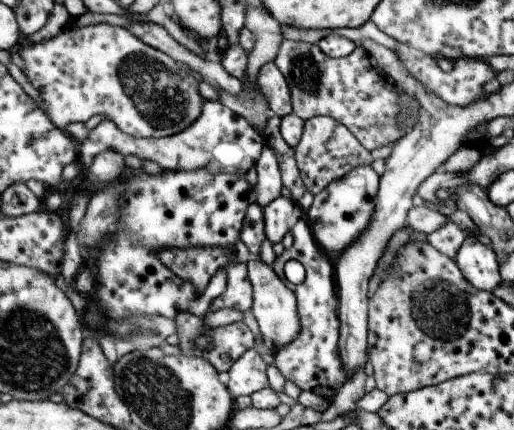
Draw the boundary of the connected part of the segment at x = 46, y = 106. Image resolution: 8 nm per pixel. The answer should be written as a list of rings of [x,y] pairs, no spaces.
[[[71,16],[70,21],[68,21],[68,27],[62,29],[62,33],[58,33],[56,37],[52,37],[52,39],[48,39],[48,41],[36,43],[36,45],[26,41],[24,47],[20,45],[17,47],[19,55],[22,61],[24,61],[23,73],[28,77],[28,81],[32,83],[34,89],[40,93],[40,97],[42,97],[42,105],[40,105],[40,107],[42,107],[41,110],[52,120],[54,125],[57,125],[61,130],[65,130],[70,123],[86,123],[86,121],[94,115],[104,115],[104,117],[113,121],[122,133],[128,133],[128,135],[132,135],[132,137],[163,138],[182,133],[184,129],[188,129],[188,127],[200,117],[202,105],[206,103],[206,100],[198,91],[198,84],[201,81],[196,75],[188,73],[188,71],[182,67],[182,64],[179,64],[163,51],[154,49],[146,45],[143,41],[140,41],[138,37],[130,33],[126,28],[108,25],[107,23],[92,25],[92,27],[78,27],[78,25],[74,25],[76,19],[77,16]]]

